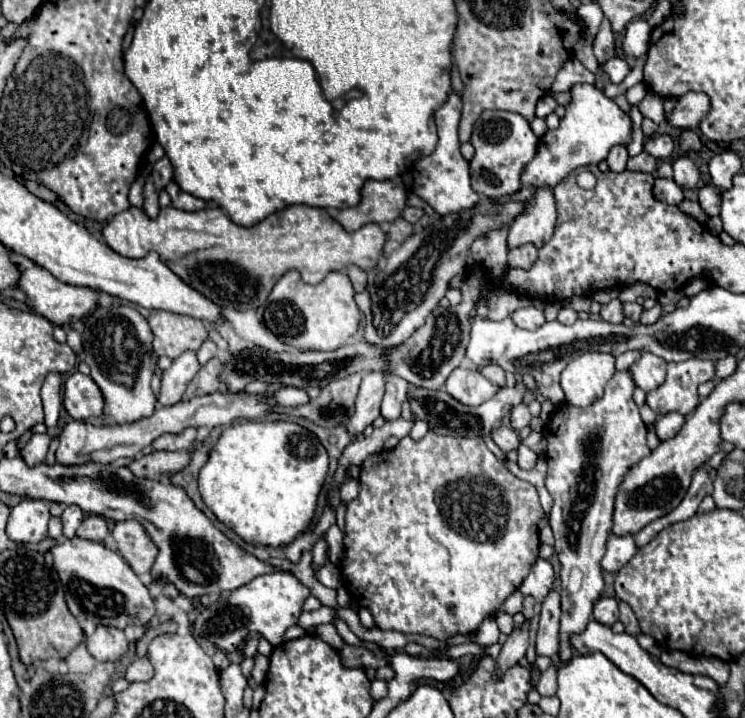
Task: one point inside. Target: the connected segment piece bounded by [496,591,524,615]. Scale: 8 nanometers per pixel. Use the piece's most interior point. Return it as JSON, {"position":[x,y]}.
{"position":[514,603]}

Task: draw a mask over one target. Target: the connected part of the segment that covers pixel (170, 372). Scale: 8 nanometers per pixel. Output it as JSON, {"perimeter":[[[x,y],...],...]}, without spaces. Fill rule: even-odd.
{"perimeter":[[[185,351],[181,357],[173,361],[173,365],[167,371],[163,371],[161,391],[159,391],[157,401],[161,405],[179,403],[189,381],[195,377],[197,371],[199,371],[199,363],[195,357],[195,351]]]}

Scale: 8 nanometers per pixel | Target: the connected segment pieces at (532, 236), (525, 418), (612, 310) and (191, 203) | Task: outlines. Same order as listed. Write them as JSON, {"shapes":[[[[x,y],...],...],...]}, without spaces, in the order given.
{"shapes":[[[[537,187],[535,195],[525,201],[523,211],[515,217],[509,231],[509,247],[523,245],[525,241],[533,241],[541,247],[553,235],[553,227],[557,221],[555,211],[555,195],[551,187]]],[[[525,403],[515,405],[513,411],[511,411],[511,427],[513,427],[515,431],[519,431],[519,429],[523,429],[525,425],[529,425],[529,421],[531,421],[531,413],[529,413],[527,405],[525,405]]],[[[613,299],[605,305],[601,305],[601,317],[609,323],[621,323],[625,319],[623,315],[623,303],[619,299]]],[[[171,181],[165,191],[171,195],[171,201],[173,201],[173,207],[177,209],[183,209],[183,211],[199,211],[199,209],[205,209],[207,203],[199,197],[193,197],[191,193],[185,193],[175,181]]]]}

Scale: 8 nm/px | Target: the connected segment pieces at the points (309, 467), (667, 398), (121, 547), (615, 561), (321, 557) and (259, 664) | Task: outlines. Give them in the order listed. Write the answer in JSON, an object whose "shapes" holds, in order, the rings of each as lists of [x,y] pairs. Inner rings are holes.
{"shapes":[[[[245,421],[223,429],[207,463],[199,471],[199,491],[215,517],[247,543],[281,547],[309,527],[315,515],[319,491],[327,477],[327,467],[329,459],[325,447],[301,425],[293,421]]],[[[691,357],[683,363],[669,363],[665,381],[647,393],[647,405],[659,413],[691,413],[699,405],[697,387],[715,377],[713,361],[697,361]]],[[[123,521],[117,523],[115,529],[111,531],[119,555],[129,563],[129,567],[137,573],[143,575],[151,569],[157,549],[153,549],[153,543],[149,541],[149,535],[137,521]]],[[[611,535],[607,541],[605,557],[601,561],[601,569],[607,573],[617,573],[621,569],[621,565],[625,565],[633,557],[635,551],[637,551],[637,547],[633,543],[633,535],[629,535],[629,537]]],[[[324,538],[319,539],[312,548],[313,563],[322,566],[329,562],[326,552],[328,550],[327,542]]],[[[259,654],[257,661],[255,661],[255,667],[253,667],[253,681],[255,681],[257,685],[261,685],[264,682],[268,668],[269,658]]]]}

